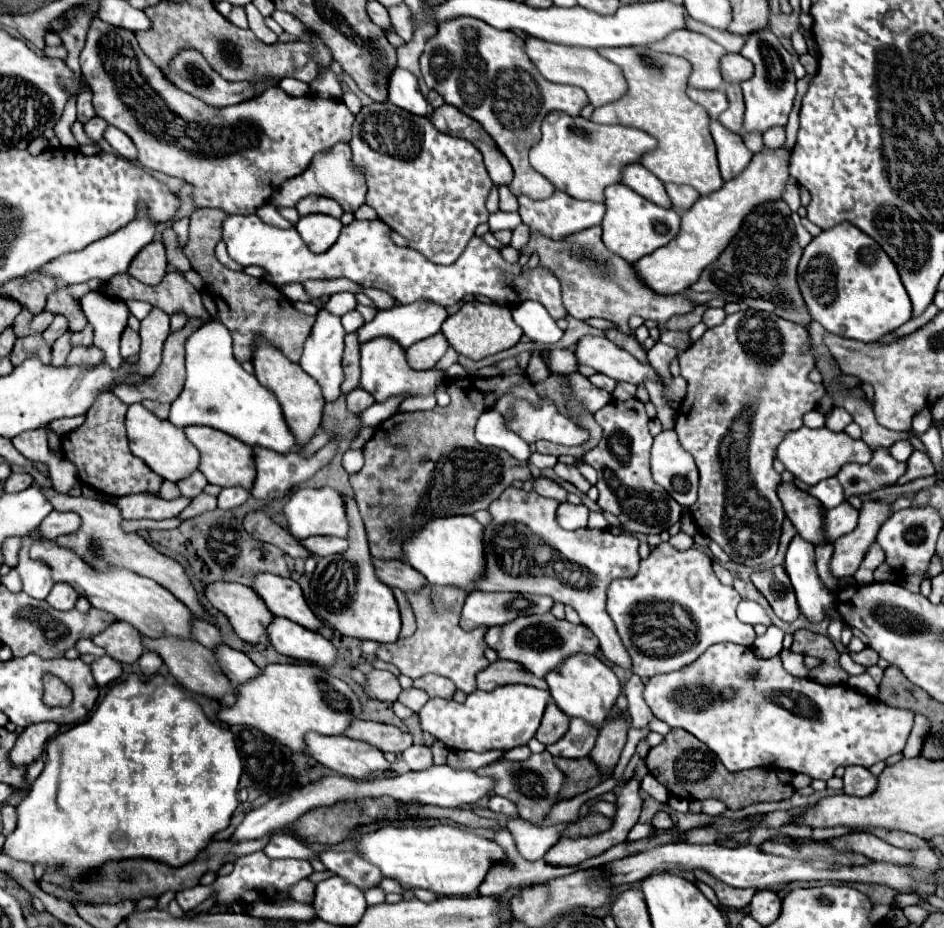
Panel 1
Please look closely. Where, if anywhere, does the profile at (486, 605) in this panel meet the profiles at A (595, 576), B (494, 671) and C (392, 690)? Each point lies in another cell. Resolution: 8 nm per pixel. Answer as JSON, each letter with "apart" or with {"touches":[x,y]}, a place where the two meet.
{"A":{"touches":[517,592]},"B":"apart","C":"apart"}

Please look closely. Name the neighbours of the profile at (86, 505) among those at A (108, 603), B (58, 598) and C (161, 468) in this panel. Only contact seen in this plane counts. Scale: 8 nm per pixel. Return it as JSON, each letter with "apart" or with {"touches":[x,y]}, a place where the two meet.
{"A":{"touches":[129,570]},"B":"apart","C":"apart"}

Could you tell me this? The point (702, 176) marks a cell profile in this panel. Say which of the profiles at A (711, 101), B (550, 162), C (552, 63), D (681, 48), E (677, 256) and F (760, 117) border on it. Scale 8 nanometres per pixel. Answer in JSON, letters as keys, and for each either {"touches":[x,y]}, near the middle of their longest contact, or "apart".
{"A":{"touches":[698,103]},"B":{"touches":[630,126]},"C":{"touches":[621,72]},"D":{"touches":[676,55]},"E":{"touches":[713,192]},"F":"apart"}

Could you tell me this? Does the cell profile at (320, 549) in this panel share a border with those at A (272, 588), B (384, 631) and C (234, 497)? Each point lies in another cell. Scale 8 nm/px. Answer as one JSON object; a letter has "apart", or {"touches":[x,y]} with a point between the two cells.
{"A":"apart","B":{"touches":[337,553]},"C":"apart"}

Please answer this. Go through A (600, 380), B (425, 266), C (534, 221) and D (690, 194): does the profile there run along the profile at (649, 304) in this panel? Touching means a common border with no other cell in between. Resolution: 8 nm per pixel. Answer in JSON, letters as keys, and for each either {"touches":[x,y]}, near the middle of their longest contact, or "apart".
{"A":"apart","B":{"touches":[559,284]},"C":{"touches":[567,235]},"D":"apart"}

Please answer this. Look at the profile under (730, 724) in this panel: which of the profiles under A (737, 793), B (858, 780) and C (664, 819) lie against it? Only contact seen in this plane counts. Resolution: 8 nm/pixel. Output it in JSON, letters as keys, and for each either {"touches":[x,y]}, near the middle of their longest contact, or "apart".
{"A":{"touches":[719,758]},"B":{"touches":[857,765]},"C":"apart"}

